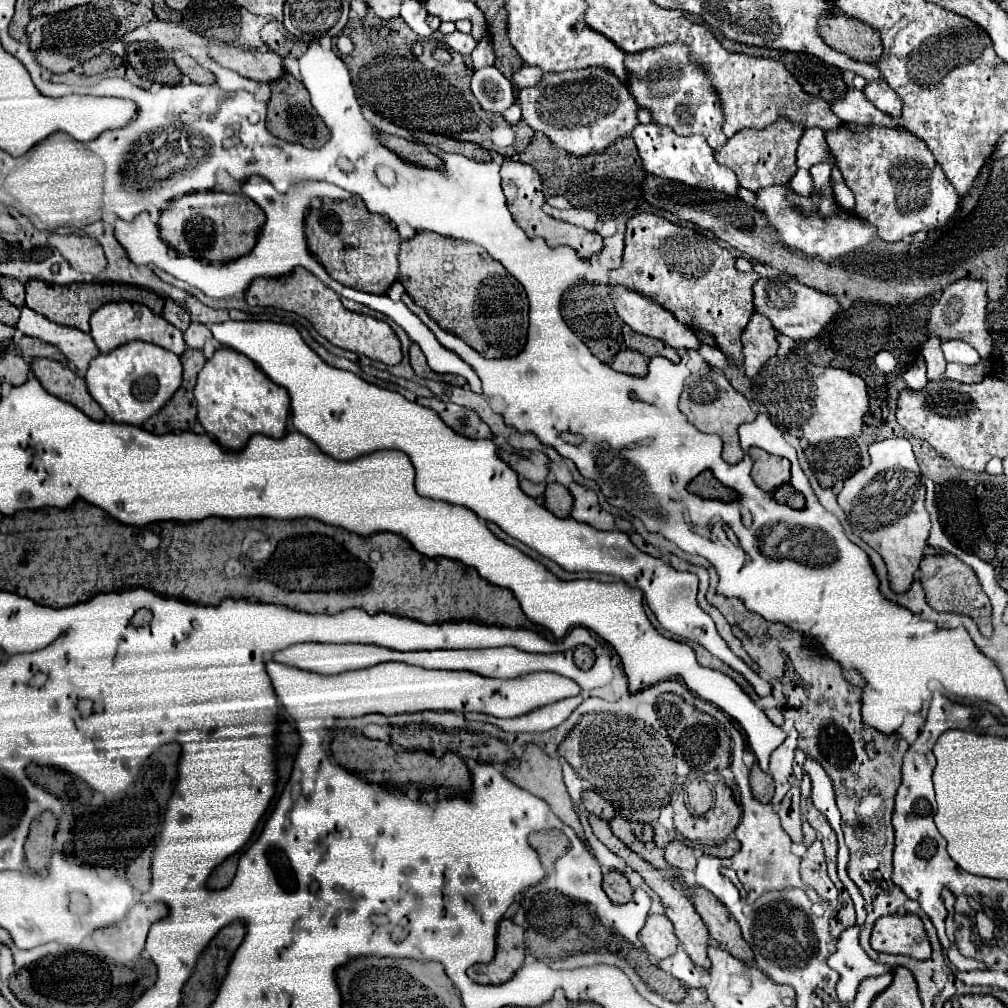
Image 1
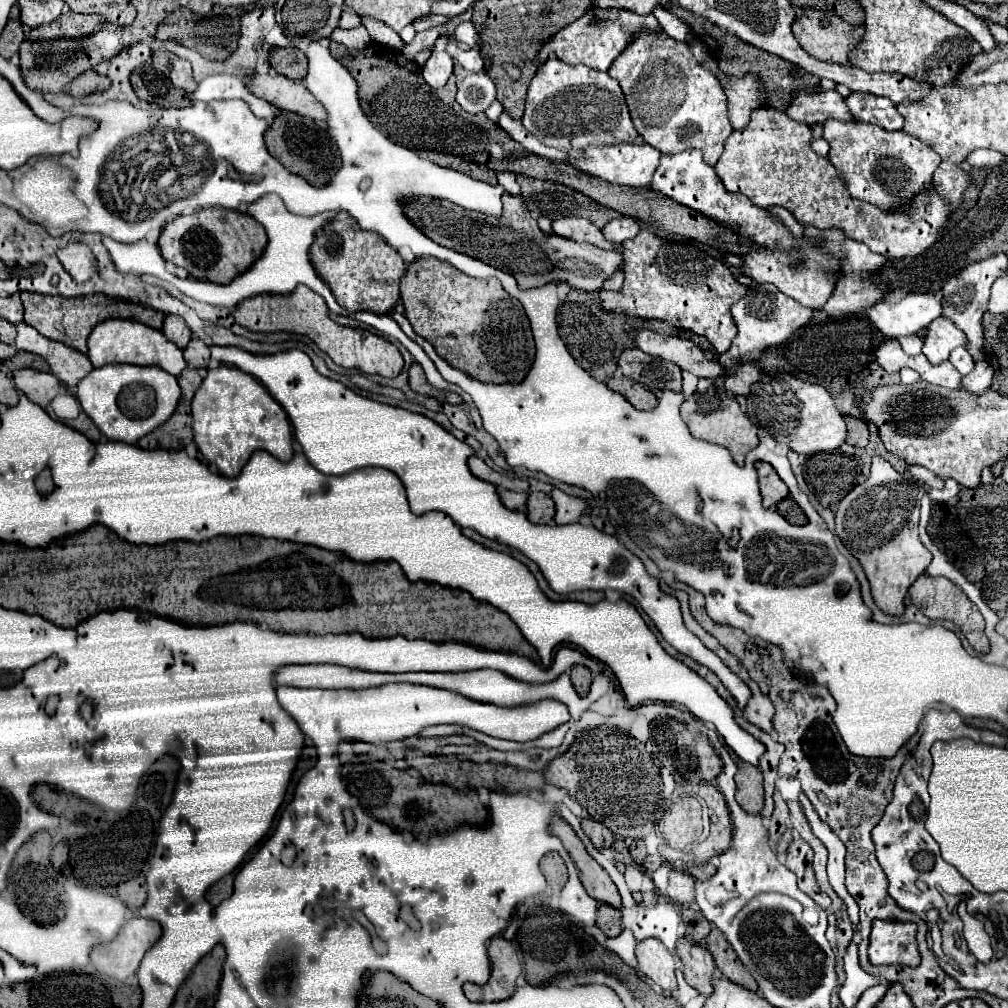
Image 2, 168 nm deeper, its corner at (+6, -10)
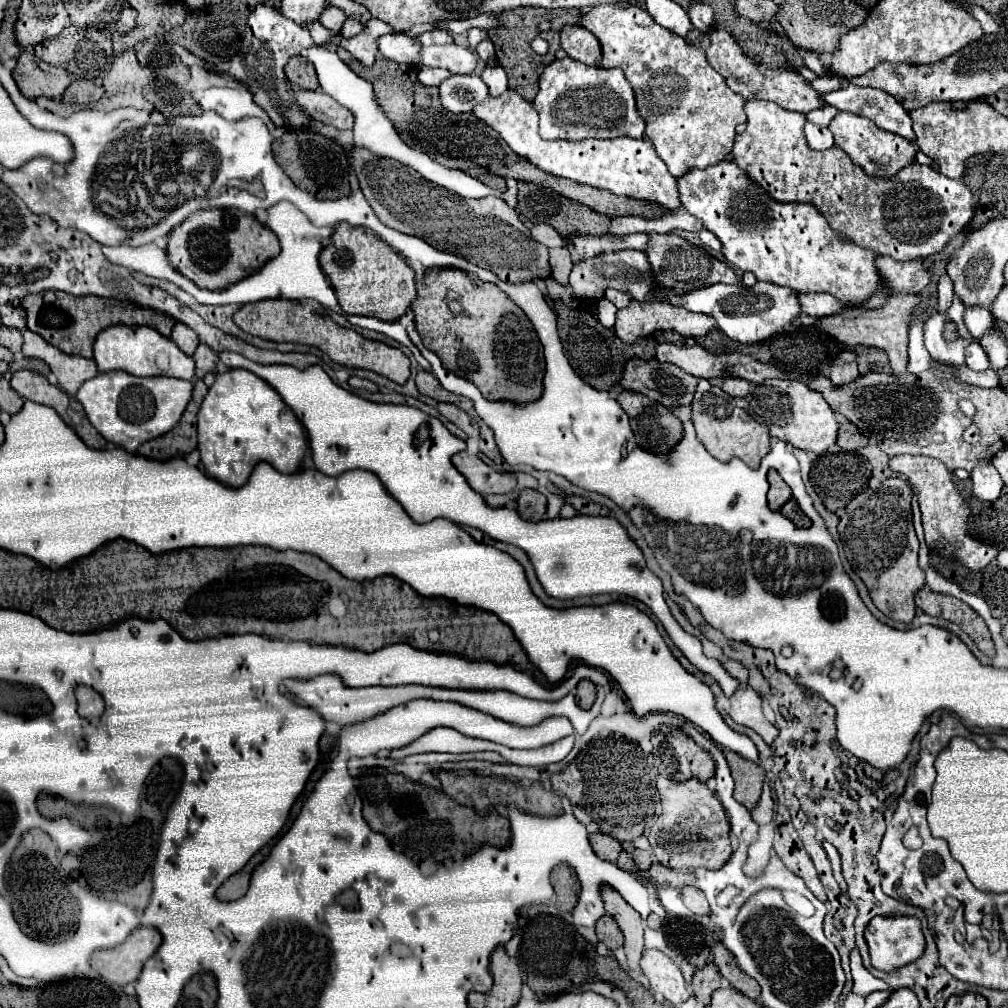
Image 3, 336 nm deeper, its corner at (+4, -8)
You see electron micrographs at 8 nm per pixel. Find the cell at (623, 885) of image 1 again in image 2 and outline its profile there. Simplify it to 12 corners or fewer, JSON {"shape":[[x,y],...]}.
{"shape":[[599,904],[597,926],[607,938],[621,934],[621,912]]}

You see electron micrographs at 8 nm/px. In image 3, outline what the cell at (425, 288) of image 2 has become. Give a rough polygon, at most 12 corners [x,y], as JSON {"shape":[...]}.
{"shape":[[431,268],[423,344],[489,400],[541,396],[543,346],[491,282]]}

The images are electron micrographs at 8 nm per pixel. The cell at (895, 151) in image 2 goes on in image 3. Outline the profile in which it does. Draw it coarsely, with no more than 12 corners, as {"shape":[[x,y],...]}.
{"shape":[[839,112],[835,146],[873,178],[915,162],[915,142]]}

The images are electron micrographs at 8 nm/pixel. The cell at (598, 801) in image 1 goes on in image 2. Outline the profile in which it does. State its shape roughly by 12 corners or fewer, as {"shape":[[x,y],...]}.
{"shape":[[583,820],[583,832],[597,850],[613,846],[615,836],[603,824]]}

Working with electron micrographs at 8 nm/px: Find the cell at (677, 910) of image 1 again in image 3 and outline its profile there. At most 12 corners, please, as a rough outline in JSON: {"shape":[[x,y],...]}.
{"shape":[[713,962],[693,974],[697,1002],[707,1006],[719,988],[719,970]]}

